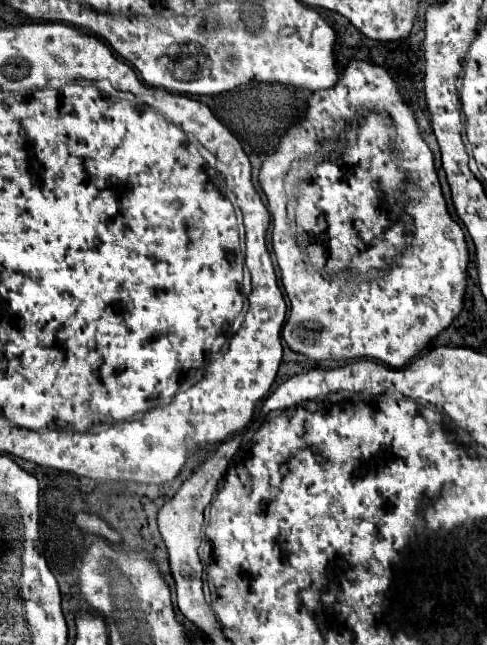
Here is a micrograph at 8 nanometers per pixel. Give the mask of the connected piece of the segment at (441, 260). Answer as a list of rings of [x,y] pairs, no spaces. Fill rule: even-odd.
[[[357,60],[357,62],[351,62],[351,64],[349,64],[349,66],[347,66],[347,68],[345,68],[345,72],[343,72],[343,74],[341,74],[341,78],[339,78],[339,82],[337,82],[337,86],[335,86],[335,88],[331,88],[331,90],[319,90],[319,92],[313,92],[313,96],[311,96],[311,98],[309,98],[309,110],[307,110],[307,118],[305,118],[305,122],[303,122],[303,124],[297,124],[297,126],[293,126],[293,128],[291,128],[291,130],[289,130],[289,132],[286,132],[286,133],[285,133],[285,134],[283,134],[283,135],[282,135],[282,137],[281,137],[281,140],[280,140],[280,142],[279,142],[279,144],[278,144],[278,145],[277,145],[277,146],[276,146],[276,147],[275,147],[275,148],[273,148],[273,149],[272,149],[272,150],[270,150],[270,151],[269,151],[269,152],[267,152],[267,160],[265,160],[265,162],[263,162],[263,166],[261,166],[261,172],[259,172],[259,184],[261,184],[261,188],[263,188],[263,192],[265,192],[265,194],[267,194],[267,202],[269,202],[269,212],[271,212],[271,216],[273,216],[273,250],[275,250],[275,254],[277,254],[277,264],[279,264],[279,270],[281,270],[281,282],[283,282],[283,288],[285,288],[285,292],[287,292],[287,298],[289,298],[289,302],[291,302],[291,312],[289,312],[289,318],[287,318],[287,322],[285,322],[285,326],[283,326],[283,340],[285,340],[285,342],[287,342],[287,344],[289,344],[289,348],[291,348],[291,350],[295,350],[295,352],[301,352],[301,354],[305,354],[305,356],[309,356],[309,358],[311,358],[311,360],[315,360],[315,362],[321,362],[321,360],[329,360],[329,358],[333,358],[333,360],[343,360],[343,358],[359,358],[359,356],[369,356],[369,358],[375,358],[375,360],[381,360],[381,362],[385,362],[385,364],[389,364],[389,366],[393,366],[393,368],[401,368],[401,366],[405,366],[405,364],[407,364],[407,362],[409,362],[409,360],[411,360],[411,358],[413,358],[413,356],[415,356],[415,354],[417,354],[417,352],[421,352],[421,350],[423,350],[423,348],[425,348],[425,346],[427,346],[427,344],[429,344],[429,340],[431,340],[431,338],[435,338],[435,336],[437,336],[437,334],[439,334],[439,332],[441,332],[441,330],[445,330],[445,328],[447,328],[447,326],[449,326],[449,324],[451,324],[451,322],[453,322],[453,318],[455,318],[455,316],[457,316],[457,314],[459,314],[459,312],[461,312],[461,306],[463,306],[463,292],[465,292],[465,272],[467,272],[467,262],[469,262],[469,254],[467,254],[467,244],[465,244],[465,234],[463,234],[463,230],[461,230],[461,226],[459,226],[459,224],[457,224],[457,222],[455,222],[455,220],[453,220],[453,218],[451,218],[451,214],[449,214],[449,210],[447,210],[447,202],[445,202],[445,196],[443,196],[443,192],[441,192],[441,184],[439,184],[439,178],[437,178],[437,172],[435,172],[435,166],[433,166],[433,152],[431,152],[431,150],[429,150],[429,146],[427,146],[427,144],[425,144],[425,140],[423,140],[423,138],[421,138],[421,136],[419,136],[419,132],[417,132],[417,122],[415,122],[415,116],[413,116],[413,112],[411,112],[411,110],[409,110],[409,106],[407,106],[407,102],[405,102],[405,100],[403,100],[403,98],[401,98],[401,94],[399,94],[399,90],[397,90],[397,84],[395,84],[395,80],[393,80],[393,78],[391,78],[391,76],[389,76],[389,72],[387,72],[387,70],[385,70],[385,68],[383,68],[383,66],[375,66],[375,64],[369,64],[369,62],[361,62],[361,60]],[[341,132],[343,132],[343,134],[345,134],[345,138],[347,138],[347,142],[349,142],[349,146],[347,146],[347,148],[345,148],[345,150],[343,150],[343,154],[341,154],[341,158],[343,158],[343,162],[341,162],[341,166],[339,166],[339,162],[333,162],[333,160],[329,160],[329,162],[323,162],[323,164],[317,164],[317,166],[314,166],[314,165],[312,165],[312,161],[311,161],[311,160],[310,160],[310,161],[309,161],[309,164],[306,164],[306,165],[304,165],[304,166],[303,166],[303,165],[302,165],[302,164],[300,164],[300,163],[299,163],[299,161],[295,161],[295,162],[293,162],[293,160],[303,160],[303,158],[307,158],[307,156],[312,156],[312,155],[314,155],[314,154],[316,154],[316,153],[317,153],[317,152],[319,152],[319,151],[320,151],[320,150],[321,150],[321,149],[322,149],[322,144],[323,144],[323,142],[339,142],[339,134],[341,134]],[[393,152],[397,152],[397,156],[401,156],[401,160],[403,160],[403,162],[409,162],[409,160],[413,160],[413,162],[415,162],[415,168],[413,168],[413,188],[409,188],[409,192],[405,192],[405,208],[403,208],[403,212],[401,212],[401,202],[395,202],[395,200],[393,200],[393,198],[391,198],[391,192],[395,192],[395,190],[397,190],[397,188],[401,188],[401,190],[403,190],[403,188],[405,188],[405,186],[403,186],[403,184],[405,184],[405,182],[407,182],[407,178],[409,178],[409,176],[407,176],[407,172],[405,172],[405,166],[403,166],[403,162],[401,162],[401,160],[397,160],[397,158],[395,158],[395,154],[393,154]],[[296,207],[297,207],[297,224],[296,224],[296,226],[293,226],[293,227],[294,227],[294,229],[297,229],[297,230],[304,230],[304,231],[305,231],[305,232],[307,232],[307,233],[308,233],[308,235],[309,235],[309,241],[310,241],[310,244],[309,244],[309,245],[308,245],[308,247],[307,247],[307,252],[309,252],[309,256],[307,256],[307,254],[303,254],[303,250],[301,250],[301,248],[299,248],[299,244],[297,244],[297,242],[295,242],[295,232],[293,232],[293,230],[291,230],[291,219],[292,219],[292,220],[293,220],[293,216],[294,216],[294,221],[295,221],[295,212],[296,212]],[[395,210],[397,210],[397,212],[401,212],[401,216],[397,216],[397,218],[395,218],[395,216],[393,216],[393,212],[395,212]],[[405,212],[409,212],[409,220],[413,220],[413,224],[409,224],[409,228],[407,228],[407,226],[405,226],[405,220],[407,220],[407,218],[405,218]]]

